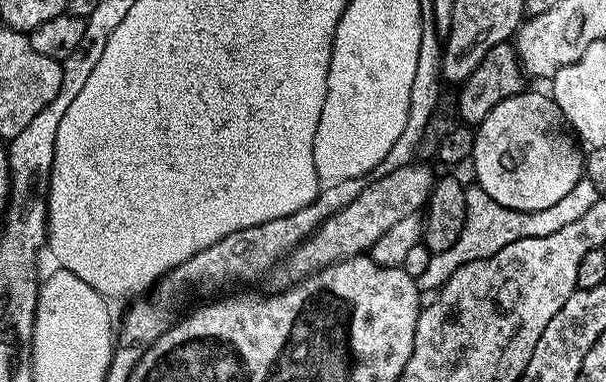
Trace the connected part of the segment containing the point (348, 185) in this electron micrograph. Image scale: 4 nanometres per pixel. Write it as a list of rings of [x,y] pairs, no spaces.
[[[421,43],[420,52],[418,53],[416,76],[413,77],[412,92],[410,94],[409,118],[405,123],[405,128],[401,131],[401,136],[397,137],[396,144],[386,153],[381,163],[373,168],[369,173],[363,174],[361,177],[346,178],[343,181],[337,179],[319,179],[320,190],[339,191],[339,199],[343,199],[342,203],[335,203],[331,210],[336,213],[349,203],[361,191],[361,189],[369,186],[373,181],[380,180],[385,173],[394,171],[394,169],[403,168],[405,164],[414,160],[415,149],[417,143],[421,139],[421,134],[425,131],[426,122],[432,116],[433,109],[441,101],[441,87],[443,87],[441,76],[441,56],[442,44],[431,47],[431,43]]]

